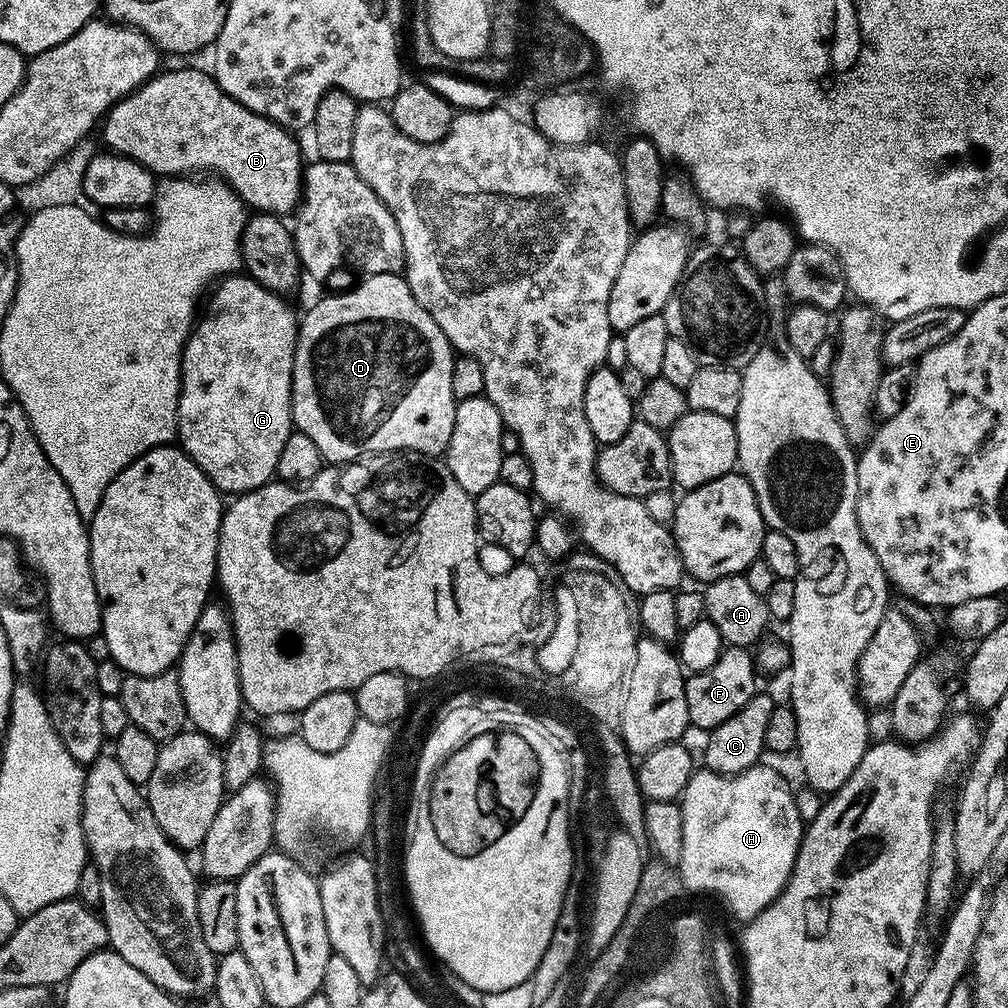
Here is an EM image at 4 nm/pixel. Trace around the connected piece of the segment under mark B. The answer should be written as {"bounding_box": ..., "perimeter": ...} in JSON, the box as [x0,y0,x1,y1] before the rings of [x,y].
{"bounding_box":[102,68,306,214],"perimeter":[[[176,68],[173,70],[173,72],[167,72],[167,70],[161,71],[159,74],[152,77],[152,79],[148,80],[141,88],[136,88],[134,91],[130,93],[129,96],[123,96],[120,101],[118,101],[115,106],[108,109],[106,115],[103,117],[102,120],[102,128],[104,124],[104,144],[109,153],[118,155],[118,156],[128,156],[131,158],[131,160],[137,160],[142,167],[147,168],[149,172],[155,174],[157,177],[160,178],[184,178],[187,177],[189,174],[215,174],[219,179],[223,180],[224,183],[229,184],[233,190],[235,190],[238,195],[240,196],[240,199],[244,201],[245,205],[249,209],[255,210],[257,213],[260,214],[285,214],[284,212],[291,213],[293,209],[299,205],[300,197],[302,195],[302,177],[304,175],[304,170],[306,167],[305,161],[300,161],[300,144],[298,141],[295,140],[293,133],[289,131],[287,128],[283,128],[282,125],[276,124],[273,120],[270,118],[266,118],[262,114],[254,114],[254,110],[250,110],[246,106],[242,106],[239,104],[238,101],[236,101],[234,98],[230,98],[223,90],[219,88],[219,86],[216,84],[216,78],[215,75],[209,74],[208,76],[204,72],[199,72],[196,68]]]}

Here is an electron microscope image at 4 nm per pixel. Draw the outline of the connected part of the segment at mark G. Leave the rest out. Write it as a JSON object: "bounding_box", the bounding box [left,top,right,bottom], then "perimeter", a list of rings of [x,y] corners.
{"bounding_box":[178,274,298,494],"perimeter":[[[233,274],[225,276],[211,289],[212,301],[208,304],[208,317],[197,319],[193,330],[188,335],[188,341],[184,343],[182,354],[182,366],[180,367],[180,401],[178,402],[178,433],[179,447],[188,453],[193,462],[198,465],[210,478],[210,482],[221,494],[239,494],[253,492],[255,488],[269,483],[276,476],[278,466],[278,454],[282,454],[282,446],[286,446],[286,438],[294,431],[292,423],[292,371],[294,370],[294,350],[296,349],[296,330],[298,316],[292,313],[292,308],[287,304],[285,297],[279,292],[271,292],[266,286],[262,286],[257,280],[253,280],[247,274]]]}

